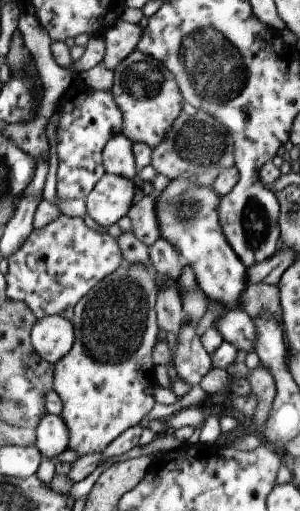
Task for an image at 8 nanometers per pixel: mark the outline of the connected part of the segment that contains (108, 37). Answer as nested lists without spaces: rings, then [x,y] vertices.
[[[121,19],[116,20],[109,29],[102,31],[105,46],[103,67],[112,71],[122,59],[133,51],[141,34],[142,29],[137,24]]]

